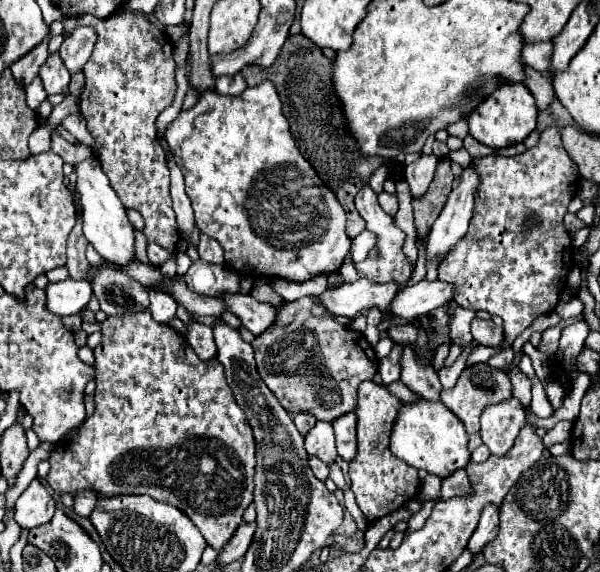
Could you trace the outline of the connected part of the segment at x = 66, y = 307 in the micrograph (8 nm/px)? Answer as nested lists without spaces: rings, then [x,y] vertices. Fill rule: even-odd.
[[[65,280],[47,286],[47,308],[53,314],[69,316],[79,314],[93,296],[91,284],[87,280]]]

